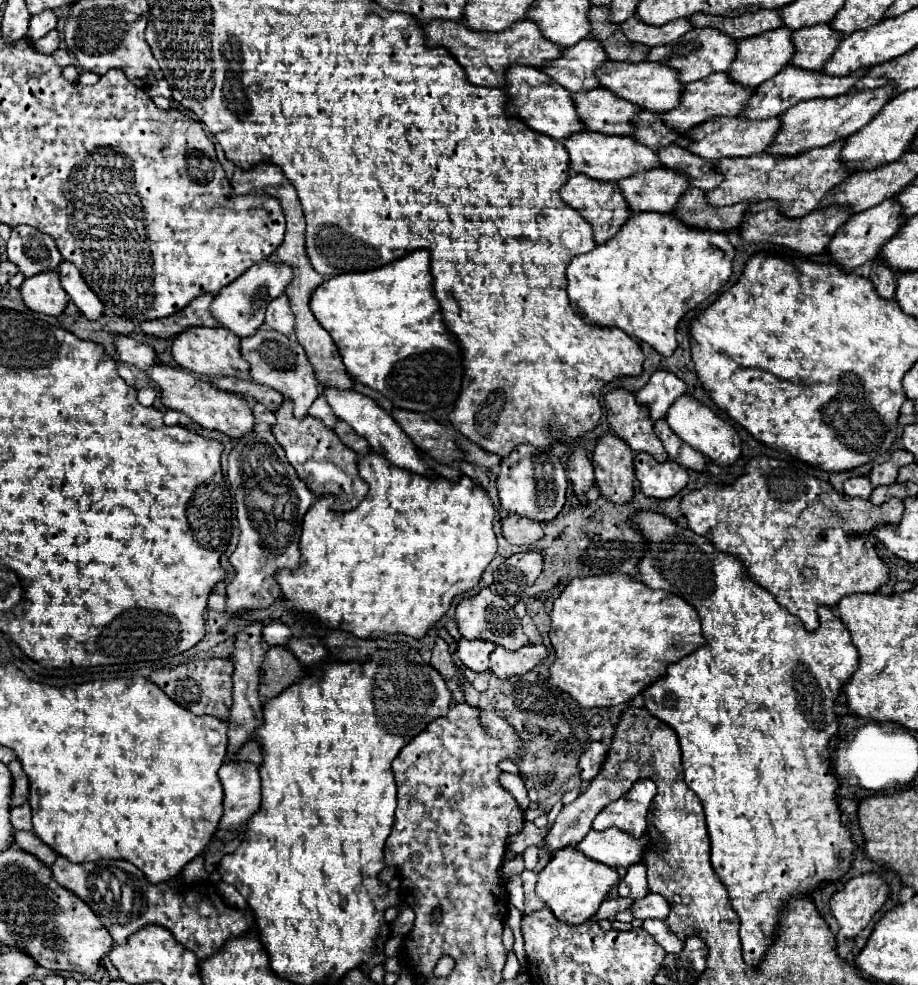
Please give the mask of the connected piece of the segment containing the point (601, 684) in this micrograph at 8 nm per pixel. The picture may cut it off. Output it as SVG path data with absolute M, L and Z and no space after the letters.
M626 574L574 578L554 600L548 616L552 622L550 642L556 650L556 660L550 666L550 684L568 692L582 708L630 702L630 698L650 686L652 680L664 676L668 664L688 656L704 644L698 612L688 606L686 600L664 590L650 590L640 580Z

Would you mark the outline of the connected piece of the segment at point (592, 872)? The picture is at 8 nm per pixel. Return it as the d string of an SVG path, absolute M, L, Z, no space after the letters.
M568 846L568 848L554 852L554 856L546 864L546 868L538 872L536 894L540 900L544 900L544 904L554 912L554 916L560 922L582 924L594 916L598 906L604 902L606 892L616 882L618 882L616 868L604 866L596 860L588 860L588 856L584 856L582 852Z

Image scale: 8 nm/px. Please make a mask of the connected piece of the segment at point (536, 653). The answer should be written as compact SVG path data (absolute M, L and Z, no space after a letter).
M526 644L524 648L520 648L520 652L508 652L506 648L496 646L490 656L490 670L500 678L524 674L532 670L542 658L546 658L546 654L548 652L544 644Z

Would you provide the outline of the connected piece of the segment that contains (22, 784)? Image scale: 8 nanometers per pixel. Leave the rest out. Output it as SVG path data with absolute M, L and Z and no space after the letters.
M12 760L8 768L12 772L12 806L20 806L28 800L28 778L18 760Z

